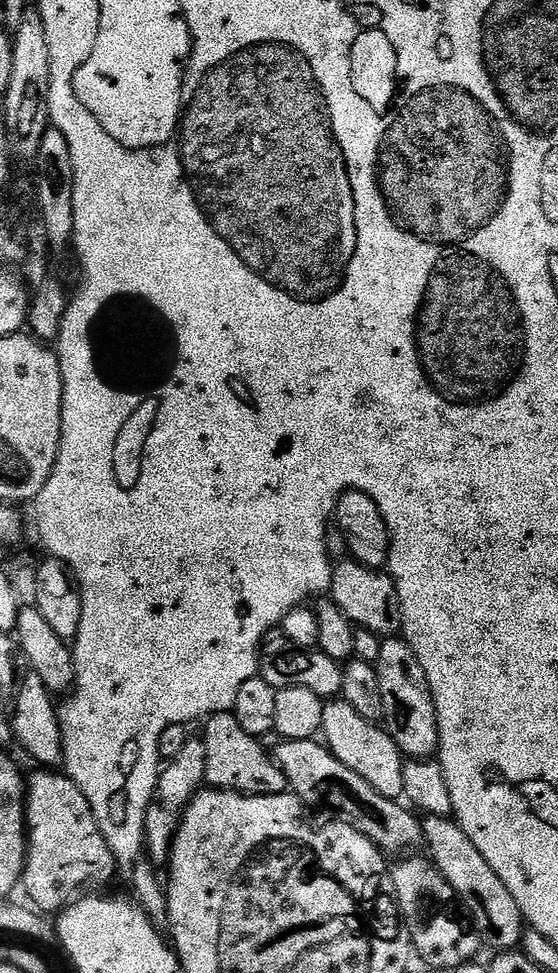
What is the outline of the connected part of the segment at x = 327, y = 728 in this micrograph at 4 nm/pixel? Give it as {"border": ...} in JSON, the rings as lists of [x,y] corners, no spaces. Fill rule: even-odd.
{"border":[[[332,698],[325,703],[320,736],[334,758],[338,758],[342,766],[354,770],[354,774],[366,778],[366,782],[370,782],[370,786],[374,786],[382,798],[399,801],[403,797],[402,770],[406,763],[404,753],[387,730],[374,722],[366,722],[366,718],[362,718],[362,714],[358,714],[350,702]]]}

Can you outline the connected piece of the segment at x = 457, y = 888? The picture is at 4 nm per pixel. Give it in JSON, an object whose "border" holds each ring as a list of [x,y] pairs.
{"border":[[[424,816],[423,847],[428,848],[427,859],[435,864],[442,878],[446,878],[448,887],[454,890],[457,901],[462,905],[467,917],[480,933],[481,941],[497,953],[511,952],[521,947],[526,931],[526,921],[514,902],[514,894],[506,890],[506,882],[490,870],[490,862],[482,858],[478,846],[466,838],[464,831],[455,819],[445,816]]]}

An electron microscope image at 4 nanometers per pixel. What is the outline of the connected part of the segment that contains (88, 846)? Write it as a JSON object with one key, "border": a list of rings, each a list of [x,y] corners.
{"border":[[[56,770],[36,771],[40,772],[26,780],[28,854],[24,861],[22,892],[24,888],[37,913],[59,914],[88,890],[83,888],[115,881],[116,857],[94,818],[94,810],[90,810],[90,802],[86,802],[86,794],[78,790],[74,781]]]}

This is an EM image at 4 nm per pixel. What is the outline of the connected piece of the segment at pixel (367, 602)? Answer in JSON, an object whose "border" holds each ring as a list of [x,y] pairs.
{"border":[[[351,558],[337,563],[332,569],[330,600],[357,629],[372,632],[381,638],[396,638],[404,627],[404,615],[396,581],[387,571],[368,568]]]}

